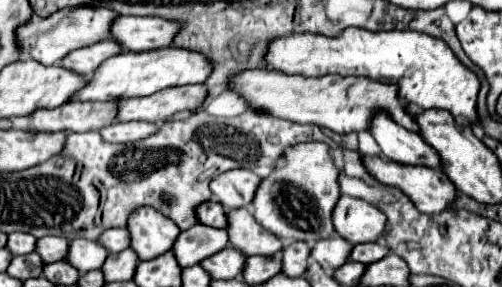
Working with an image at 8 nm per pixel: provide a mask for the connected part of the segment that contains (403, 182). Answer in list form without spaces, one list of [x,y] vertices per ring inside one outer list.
[[[364,155],[364,165],[366,169],[380,181],[386,185],[394,185],[398,189],[402,189],[412,203],[416,205],[416,209],[420,213],[440,213],[440,211],[448,211],[448,209],[456,209],[456,197],[458,197],[458,189],[454,187],[454,183],[448,179],[448,175],[444,175],[444,171],[438,169],[428,169],[428,167],[406,167],[400,163],[392,163],[392,161],[384,161],[378,155]]]

